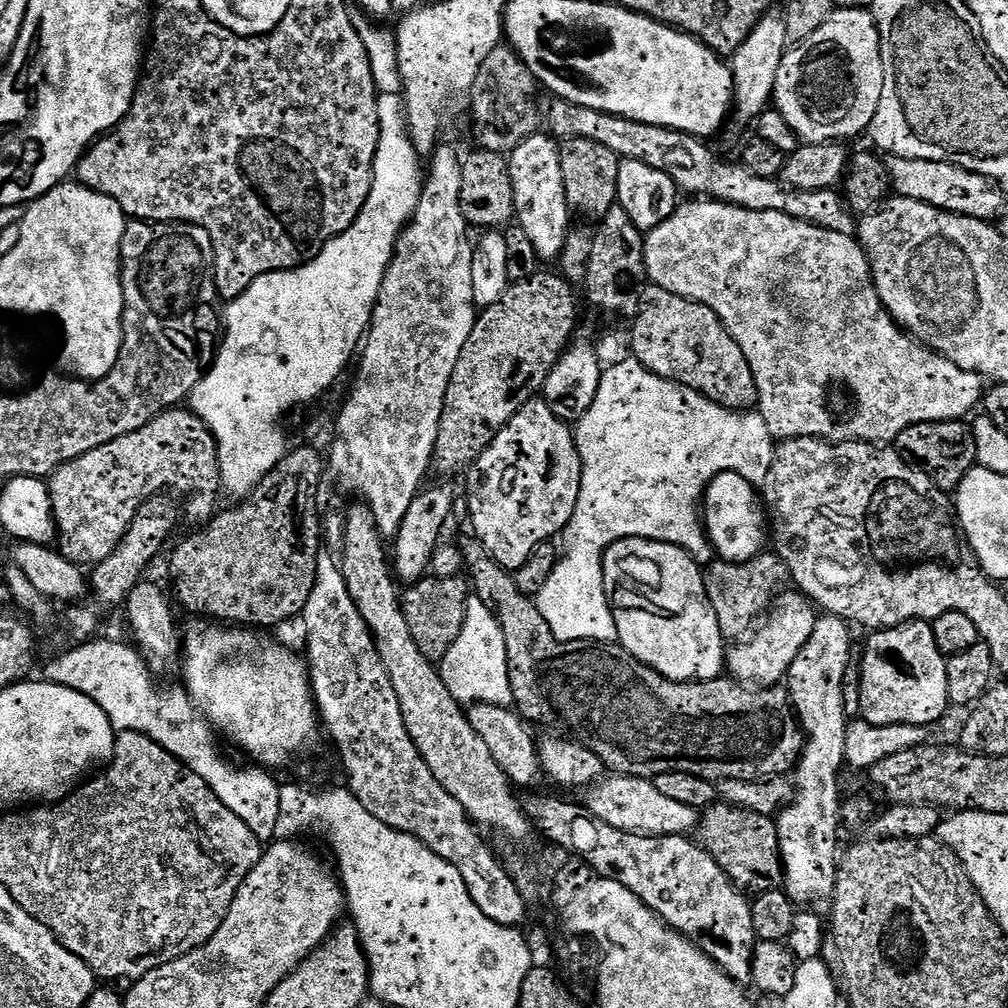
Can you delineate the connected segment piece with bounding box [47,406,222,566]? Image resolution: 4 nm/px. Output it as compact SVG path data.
M177 406L167 412L156 416L146 426L142 426L138 430L134 430L130 434L126 434L122 438L114 438L114 442L106 442L106 446L98 446L94 450L90 450L86 454L82 454L78 458L74 458L70 462L66 462L61 468L56 469L47 481L48 493L52 499L52 513L56 516L56 531L58 533L58 551L60 555L72 561L77 566L95 566L103 562L106 558L110 558L110 554L114 554L114 550L122 538L126 534L126 530L130 530L130 526L134 522L134 518L140 512L140 508L151 500L152 497L164 493L185 492L188 495L188 516L194 523L200 524L196 526L207 525L213 516L217 515L216 508L216 491L221 491L222 481L220 478L220 451L216 448L216 439L212 436L212 431L202 421L197 418L195 412L185 410L183 407Z

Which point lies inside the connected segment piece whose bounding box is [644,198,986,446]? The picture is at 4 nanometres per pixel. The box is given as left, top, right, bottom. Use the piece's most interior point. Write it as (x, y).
(829, 361)

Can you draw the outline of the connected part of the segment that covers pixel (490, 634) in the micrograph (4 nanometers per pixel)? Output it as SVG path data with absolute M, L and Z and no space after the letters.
M469 599L462 634L458 634L454 646L450 646L448 655L439 661L438 671L452 697L460 701L461 705L493 704L495 708L509 707L506 638L499 622L496 621L496 615L481 600Z

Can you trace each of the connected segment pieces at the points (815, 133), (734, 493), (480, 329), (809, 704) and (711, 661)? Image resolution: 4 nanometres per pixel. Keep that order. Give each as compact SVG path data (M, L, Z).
M840 8L833 11L832 16L810 38L806 38L804 43L789 47L782 58L782 66L778 66L778 78L776 79L776 91L774 93L774 108L779 111L786 122L796 132L797 136L805 144L830 144L833 142L848 142L851 136L856 136L859 132L867 133L872 126L874 114L878 114L878 106L882 102L882 90L886 86L884 80L884 64L886 68L886 52L882 47L882 28L875 15L871 16L868 8Z
M723 472L713 478L708 491L704 493L702 505L704 526L715 555L719 559L746 562L765 551L770 532L766 527L766 516L758 499L757 489L755 492L752 488L755 488L753 481L733 472Z
M541 270L528 280L515 281L498 302L485 307L477 315L470 338L454 367L449 392L446 394L445 412L442 414L435 450L435 459L441 460L442 471L448 472L451 468L464 470L475 464L477 458L488 449L492 439L507 426L510 418L514 418L522 406L543 393L544 383L578 332L576 292L571 287L575 288L563 275L555 276L552 272Z
M821 615L817 619L814 626L814 634L810 634L810 638L806 642L806 646L802 646L802 650L798 654L798 658L794 658L794 662L790 666L786 677L786 687L788 695L792 697L792 706L796 710L797 717L800 722L800 727L804 729L806 743L804 746L804 754L798 761L798 767L795 769L794 777L796 776L796 784L800 787L800 793L795 793L794 799L779 813L776 820L776 829L778 830L778 838L780 839L780 858L784 870L784 882L782 885L783 891L787 892L792 900L792 903L797 906L820 906L823 900L831 901L836 894L836 870L838 867L838 851L836 852L836 843L840 840L840 828L842 829L842 795L840 796L840 771L845 771L846 765L844 762L844 746L846 744L846 730L849 726L849 721L844 720L844 679L848 676L848 663L852 660L852 636L849 625L841 620L839 616Z
M619 540L604 552L604 585L616 623L616 640L631 656L667 680L699 682L718 680L725 675L726 638L718 626L718 614L714 614L714 606L706 594L704 568L686 549L657 540Z

